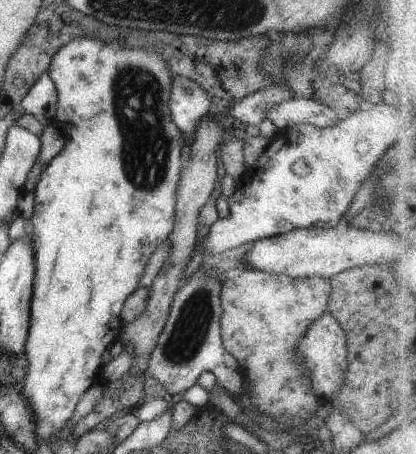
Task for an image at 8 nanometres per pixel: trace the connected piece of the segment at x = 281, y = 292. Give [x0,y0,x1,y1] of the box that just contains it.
[221,269,332,421]

